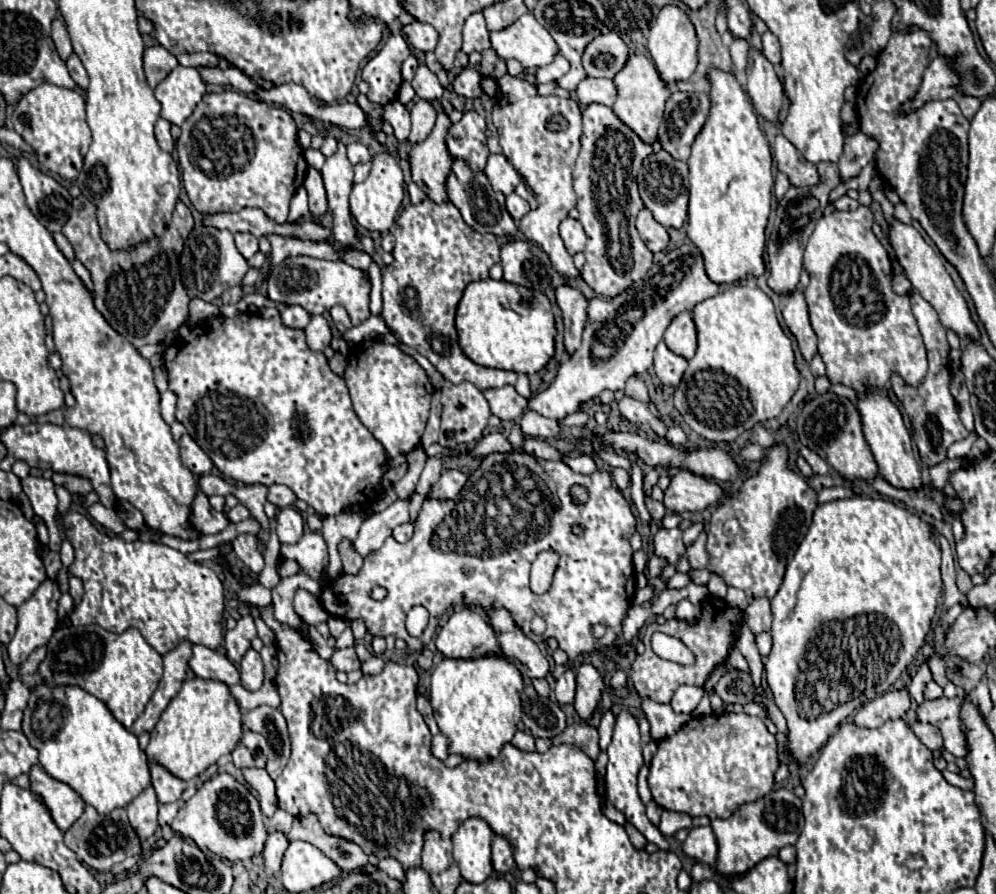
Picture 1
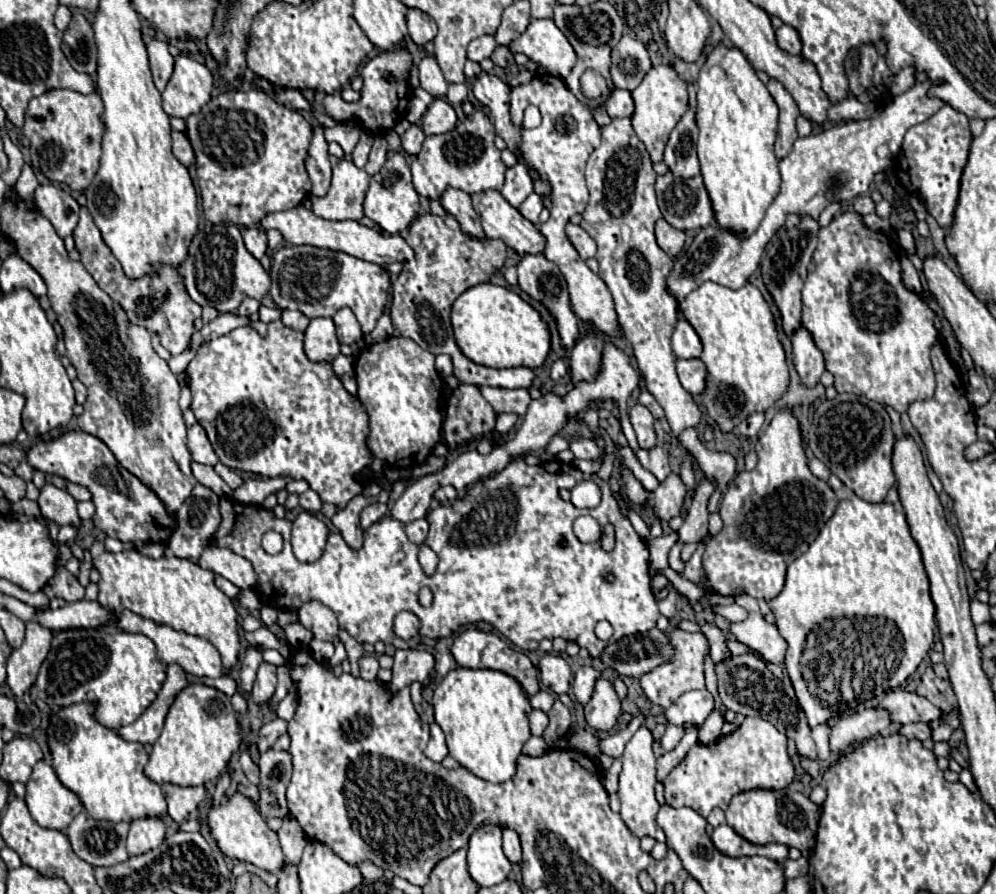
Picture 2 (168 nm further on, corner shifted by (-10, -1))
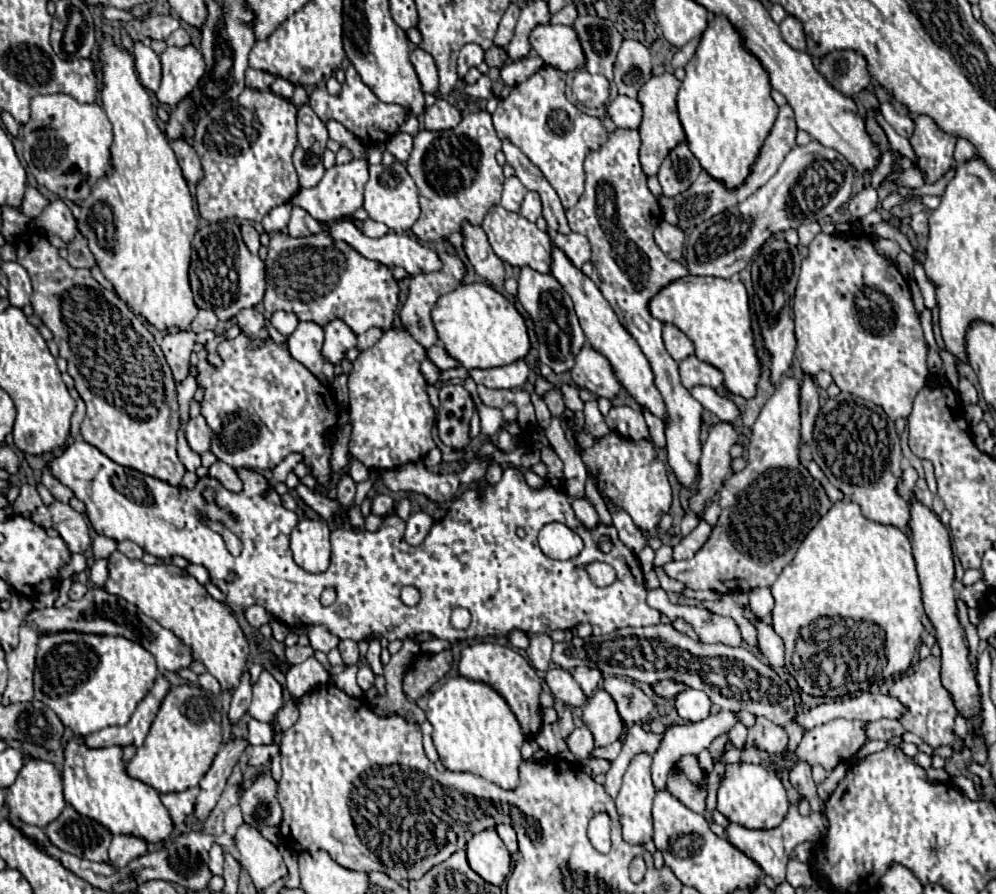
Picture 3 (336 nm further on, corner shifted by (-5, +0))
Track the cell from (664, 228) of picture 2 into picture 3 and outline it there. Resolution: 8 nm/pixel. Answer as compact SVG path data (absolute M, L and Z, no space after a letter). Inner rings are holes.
M660 222L654 230L654 240L660 246L660 250L670 260L682 260L682 248L684 248L684 232L678 226L672 226L668 222Z

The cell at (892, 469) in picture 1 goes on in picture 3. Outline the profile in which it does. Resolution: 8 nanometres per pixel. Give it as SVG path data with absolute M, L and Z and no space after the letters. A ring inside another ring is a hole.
M916 498L910 500L910 514L912 514L912 518L910 518L910 530L912 530L910 540L912 540L914 560L916 560L916 568L918 568L918 576L920 576L924 610L936 628L936 640L940 642L940 648L942 648L942 684L952 694L952 700L954 700L954 706L958 708L958 712L962 716L966 716L970 720L970 724L976 728L976 732L980 734L978 682L976 682L976 676L970 668L964 630L962 630L958 616L956 616L956 592L952 588L954 560L952 560L948 530L938 520L938 516L930 508L922 506Z

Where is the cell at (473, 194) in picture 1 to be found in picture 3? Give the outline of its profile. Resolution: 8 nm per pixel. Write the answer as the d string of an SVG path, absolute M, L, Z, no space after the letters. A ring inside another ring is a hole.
M494 208L490 212L490 216L484 222L484 232L496 252L496 256L502 262L508 262L514 268L524 268L530 266L532 270L540 272L540 274L550 274L550 266L552 266L552 242L548 240L548 234L538 230L538 226L534 222L528 222L524 216L516 214L516 212L506 212L504 208ZM498 216L498 224L492 226L490 222L494 222L492 218ZM490 218L490 220L488 220Z

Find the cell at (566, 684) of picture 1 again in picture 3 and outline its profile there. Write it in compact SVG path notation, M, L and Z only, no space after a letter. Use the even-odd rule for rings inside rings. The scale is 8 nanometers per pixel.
M578 666L578 668L574 668L572 676L574 676L576 682L582 686L582 690L584 690L586 696L592 696L594 688L598 686L598 682L600 682L600 678L602 678L602 674L598 672L598 668L588 668L588 666Z

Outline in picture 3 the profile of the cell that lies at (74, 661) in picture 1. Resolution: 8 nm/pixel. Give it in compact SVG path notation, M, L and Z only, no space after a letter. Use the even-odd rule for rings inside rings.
M80 632L40 634L34 696L68 726L76 736L94 734L106 726L122 726L130 720L138 702L156 680L156 660L140 644L122 636L98 636Z

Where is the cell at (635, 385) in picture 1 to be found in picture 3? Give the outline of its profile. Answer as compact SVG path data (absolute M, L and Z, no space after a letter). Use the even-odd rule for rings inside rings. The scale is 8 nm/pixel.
M644 410L644 416L646 416L646 424L650 428L650 440L658 446L658 448L666 448L666 436L664 436L664 424L656 418L656 416L650 416L650 412Z

